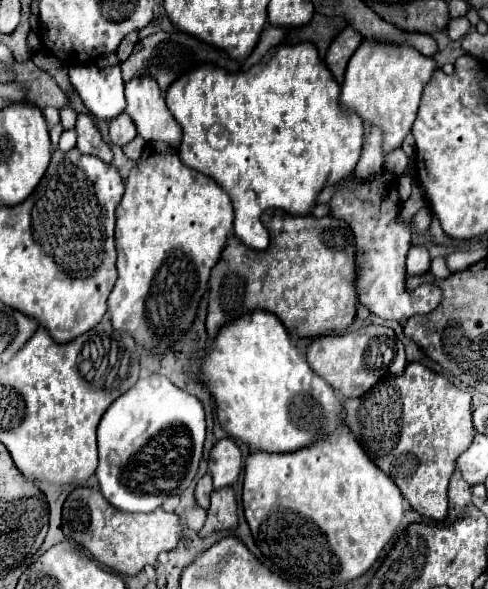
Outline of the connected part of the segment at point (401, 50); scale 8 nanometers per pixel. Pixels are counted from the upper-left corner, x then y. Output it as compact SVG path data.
M363 40L351 56L345 80L341 86L341 110L357 114L365 126L377 126L383 132L383 154L401 148L405 136L417 118L417 108L425 78L437 68L433 58L419 54L409 46L385 46Z

